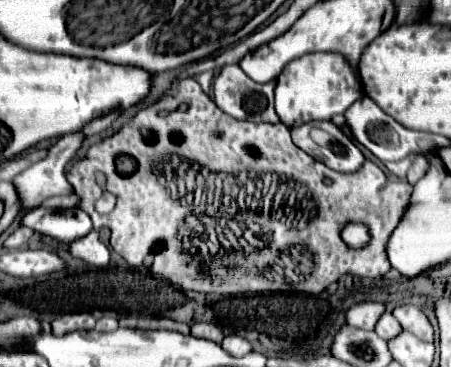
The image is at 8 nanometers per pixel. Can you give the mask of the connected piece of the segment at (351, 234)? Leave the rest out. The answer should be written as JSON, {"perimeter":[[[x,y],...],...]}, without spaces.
{"perimeter":[[[350,223],[348,227],[344,227],[342,231],[342,239],[352,245],[352,247],[362,247],[364,243],[368,243],[368,231],[364,225],[356,225],[356,223]]]}

